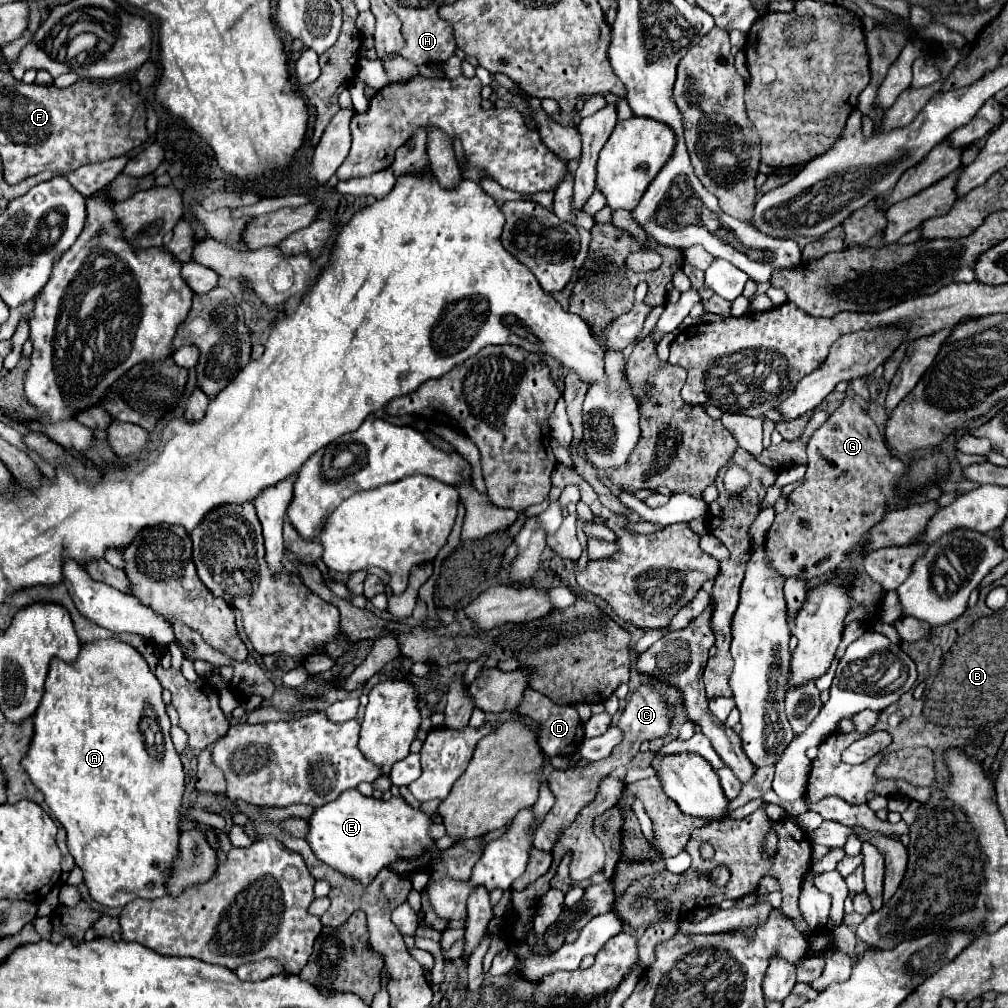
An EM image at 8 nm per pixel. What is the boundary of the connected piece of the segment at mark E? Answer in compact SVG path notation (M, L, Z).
M356 788L344 790L334 802L316 808L306 822L306 842L316 858L364 886L390 862L414 860L434 846L434 840L428 836L432 824L428 814L412 808L404 798L392 796L390 800L376 800L372 796L362 796Z

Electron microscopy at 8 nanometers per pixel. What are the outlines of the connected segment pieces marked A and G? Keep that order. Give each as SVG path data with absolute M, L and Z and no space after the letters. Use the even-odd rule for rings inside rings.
M110 638L110 640L96 640L90 644L84 644L78 660L74 664L66 664L58 658L52 660L50 664L50 672L46 678L46 688L44 688L44 696L42 702L38 706L38 710L34 712L34 738L28 750L28 756L22 760L24 770L28 772L30 780L34 782L34 786L38 790L42 790L46 804L52 812L52 816L66 828L66 844L68 850L76 862L76 866L84 872L84 884L90 892L90 898L106 908L118 908L118 906L126 906L128 902L136 900L136 898L144 898L144 900L156 900L160 896L166 896L166 874L172 870L174 860L178 858L178 838L180 838L180 806L182 806L182 794L184 794L184 772L182 772L182 762L172 746L172 738L170 738L170 720L166 716L166 706L162 700L162 686L158 682L158 678L150 672L146 660L130 646L120 642L118 638ZM146 732L160 732L162 740L164 740L164 750L160 758L150 756L148 746L146 746Z
M846 396L842 406L832 412L830 418L810 438L806 466L808 472L804 476L804 484L788 496L786 510L776 514L766 542L770 566L786 578L798 576L804 580L844 566L848 554L856 548L856 544L874 524L884 518L888 504L894 500L896 490L900 488L906 474L906 464L886 448L878 426L866 414L862 404L852 396Z

